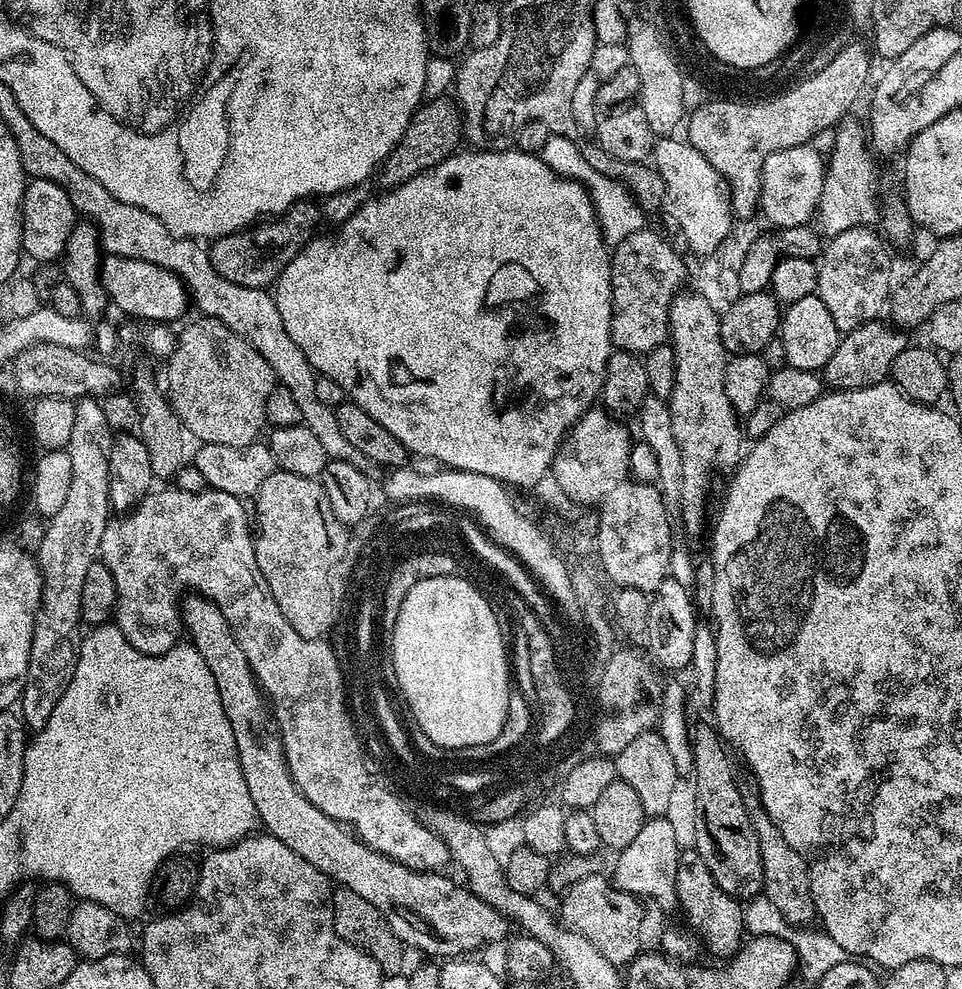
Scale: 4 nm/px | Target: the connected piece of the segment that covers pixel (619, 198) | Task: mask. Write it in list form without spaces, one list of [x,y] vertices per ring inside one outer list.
[[[549,135],[546,146],[542,146],[538,155],[544,164],[550,166],[559,176],[579,180],[587,188],[588,194],[592,198],[592,204],[596,207],[596,219],[600,221],[600,231],[604,233],[605,244],[615,246],[624,238],[628,238],[630,234],[645,227],[645,209],[641,207],[636,197],[621,181],[598,174],[598,170],[594,170],[590,166],[590,162],[586,162],[581,145],[577,141],[565,136]]]

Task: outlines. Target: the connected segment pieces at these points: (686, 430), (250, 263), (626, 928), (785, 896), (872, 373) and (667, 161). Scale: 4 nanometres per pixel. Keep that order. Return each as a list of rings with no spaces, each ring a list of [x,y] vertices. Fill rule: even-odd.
[[[692,290],[681,291],[673,298],[668,315],[674,382],[666,401],[673,422],[674,441],[681,451],[680,520],[692,536],[704,528],[704,511],[708,508],[707,484],[712,475],[719,468],[735,469],[742,459],[742,420],[736,415],[730,398],[726,398],[724,375],[730,356],[724,350],[720,317],[707,305],[704,297]]]
[[[297,202],[275,218],[265,219],[233,236],[222,236],[211,241],[207,251],[214,270],[222,278],[239,286],[271,289],[289,262],[317,235],[320,208],[316,204],[319,203]]]
[[[589,874],[577,879],[564,896],[559,919],[567,929],[584,935],[612,964],[627,966],[641,951],[640,927],[644,924],[644,908],[639,899],[621,892],[611,879]]]
[[[741,783],[740,793],[742,802],[750,814],[754,834],[758,834],[758,854],[762,854],[762,876],[764,878],[762,896],[775,905],[788,924],[793,926],[815,925],[818,917],[810,890],[808,861],[802,858],[802,854],[798,854],[798,850],[794,850],[794,846],[790,846],[790,842],[786,842],[786,838],[782,838],[782,830],[778,830],[778,826],[774,826],[770,814],[766,814],[764,804],[760,800],[760,790],[755,783]]]
[[[880,318],[868,320],[862,326],[849,328],[841,335],[838,350],[834,350],[830,362],[826,362],[822,369],[822,379],[829,389],[869,388],[885,383],[891,377],[894,358],[898,358],[903,348],[909,347],[910,340],[904,337],[907,335],[903,331],[894,331],[891,323],[883,324],[882,321]]]
[[[659,137],[653,143],[652,164],[664,182],[662,205],[682,230],[687,249],[706,258],[715,255],[730,234],[734,221],[731,199],[721,176],[705,156],[688,141],[676,138]]]

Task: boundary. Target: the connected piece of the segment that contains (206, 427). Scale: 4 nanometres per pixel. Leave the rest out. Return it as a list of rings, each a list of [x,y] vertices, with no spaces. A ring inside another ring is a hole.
[[[206,315],[197,319],[190,321],[184,329],[179,329],[176,348],[166,360],[166,392],[170,397],[170,407],[176,411],[176,417],[184,423],[185,429],[191,435],[193,432],[200,442],[246,448],[249,444],[257,443],[259,436],[256,435],[265,431],[266,404],[272,391],[278,387],[277,376],[266,358],[223,322]]]

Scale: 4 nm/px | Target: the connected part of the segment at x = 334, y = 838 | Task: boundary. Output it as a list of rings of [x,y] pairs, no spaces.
[[[240,644],[237,648],[200,646],[200,652],[204,652],[208,664],[212,664],[212,672],[216,672],[216,680],[220,680],[220,692],[224,692],[224,704],[228,704],[228,716],[232,716],[232,724],[236,724],[236,740],[240,740],[240,756],[244,756],[242,776],[246,778],[250,798],[254,798],[263,831],[290,846],[294,854],[306,858],[306,862],[329,881],[354,890],[354,894],[362,894],[362,898],[372,898],[372,866],[376,866],[376,862],[368,862],[368,856],[364,856],[364,841],[359,836],[318,810],[318,806],[300,792],[295,776],[288,769],[288,761],[280,760],[276,736],[264,732],[264,708],[260,708],[260,700],[256,700],[256,684],[252,684],[252,676],[248,676],[248,664],[244,664],[244,656],[240,656]]]

